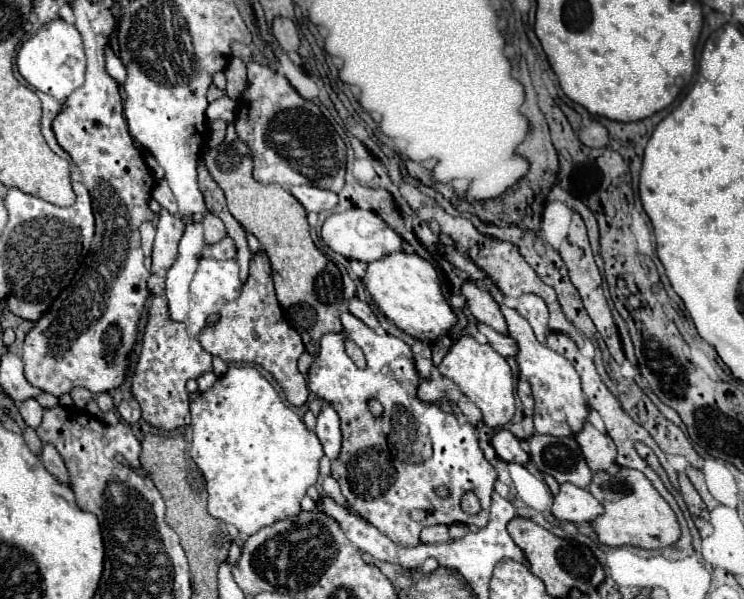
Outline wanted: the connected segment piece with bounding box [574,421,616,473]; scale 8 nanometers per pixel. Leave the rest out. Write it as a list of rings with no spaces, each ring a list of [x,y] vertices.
[[[588,421],[582,427],[582,431],[574,433],[574,441],[578,441],[582,455],[586,457],[586,463],[590,465],[592,473],[602,469],[606,471],[614,465],[614,457],[616,457],[614,441],[608,435],[596,431]]]

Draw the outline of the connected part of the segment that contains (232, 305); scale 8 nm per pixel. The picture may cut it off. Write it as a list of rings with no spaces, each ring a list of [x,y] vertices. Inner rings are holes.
[[[256,251],[250,259],[250,275],[242,287],[242,295],[220,309],[220,321],[200,333],[200,343],[208,353],[218,355],[226,363],[248,361],[264,367],[278,381],[290,405],[302,407],[306,403],[308,385],[304,375],[296,369],[298,357],[304,353],[304,345],[300,335],[284,321],[272,285],[272,269],[262,251]]]

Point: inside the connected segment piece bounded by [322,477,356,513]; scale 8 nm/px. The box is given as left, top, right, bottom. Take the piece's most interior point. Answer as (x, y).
(331, 488)

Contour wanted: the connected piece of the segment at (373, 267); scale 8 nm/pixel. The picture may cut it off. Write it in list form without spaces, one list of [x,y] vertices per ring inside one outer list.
[[[398,251],[386,255],[384,259],[368,263],[362,281],[366,291],[372,295],[376,307],[384,313],[384,317],[394,321],[398,329],[420,339],[422,343],[436,341],[456,323],[454,311],[442,297],[436,269],[416,253],[406,255],[404,251]]]

